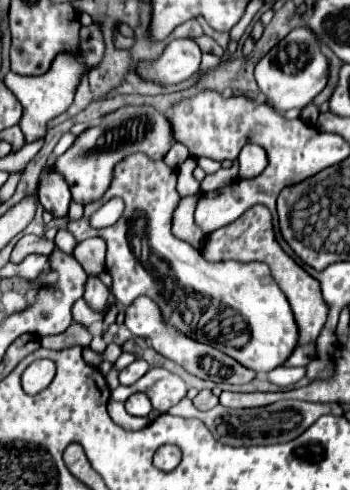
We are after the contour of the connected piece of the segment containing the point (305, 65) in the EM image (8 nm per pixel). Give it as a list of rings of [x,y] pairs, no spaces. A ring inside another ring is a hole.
[[[307,27],[293,29],[277,47],[273,47],[255,67],[255,81],[267,103],[279,113],[303,109],[327,83],[327,59],[319,51],[317,37]]]

